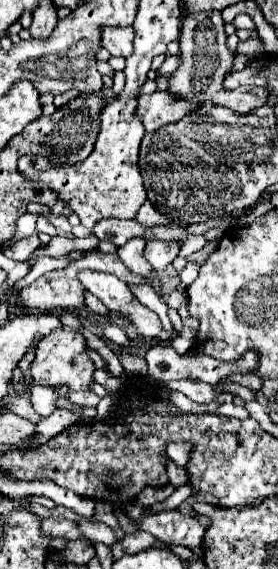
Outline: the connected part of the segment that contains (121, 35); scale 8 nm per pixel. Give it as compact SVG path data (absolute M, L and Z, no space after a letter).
M106 27L102 29L102 47L114 57L128 57L132 53L132 27Z

